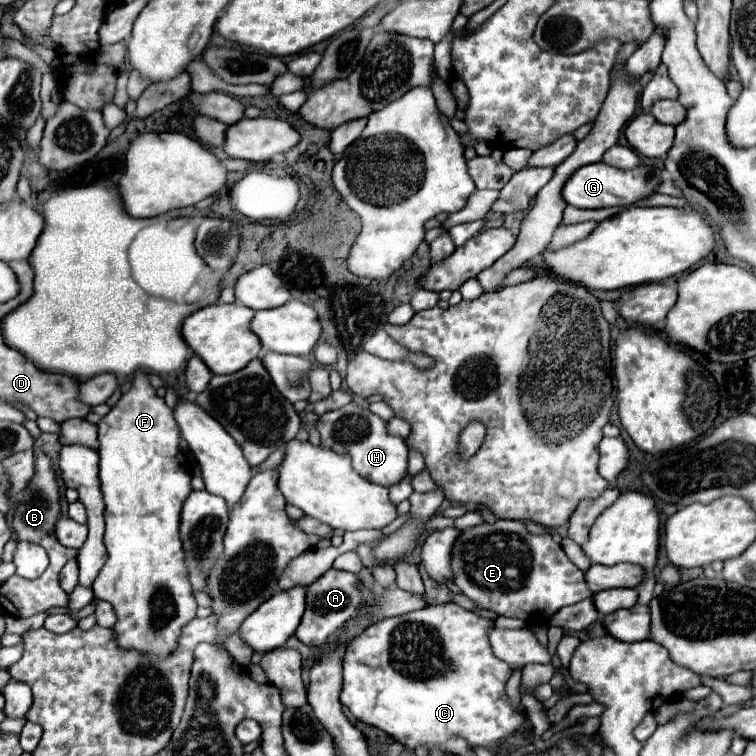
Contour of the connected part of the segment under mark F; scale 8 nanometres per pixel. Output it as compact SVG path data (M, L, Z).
M136 372L130 392L98 422L108 560L92 584L94 598L114 606L118 620L112 630L118 648L158 658L178 648L182 628L196 618L198 608L178 536L180 510L192 492L192 474L178 450L178 438L172 410L156 396L144 372Z

